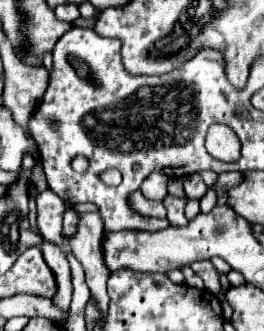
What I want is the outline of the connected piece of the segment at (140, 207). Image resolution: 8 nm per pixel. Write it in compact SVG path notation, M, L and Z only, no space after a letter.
M134 191L134 193L128 197L128 203L130 203L130 207L132 207L136 213L140 213L140 215L146 215L146 217L166 217L164 205L146 199L140 191Z

